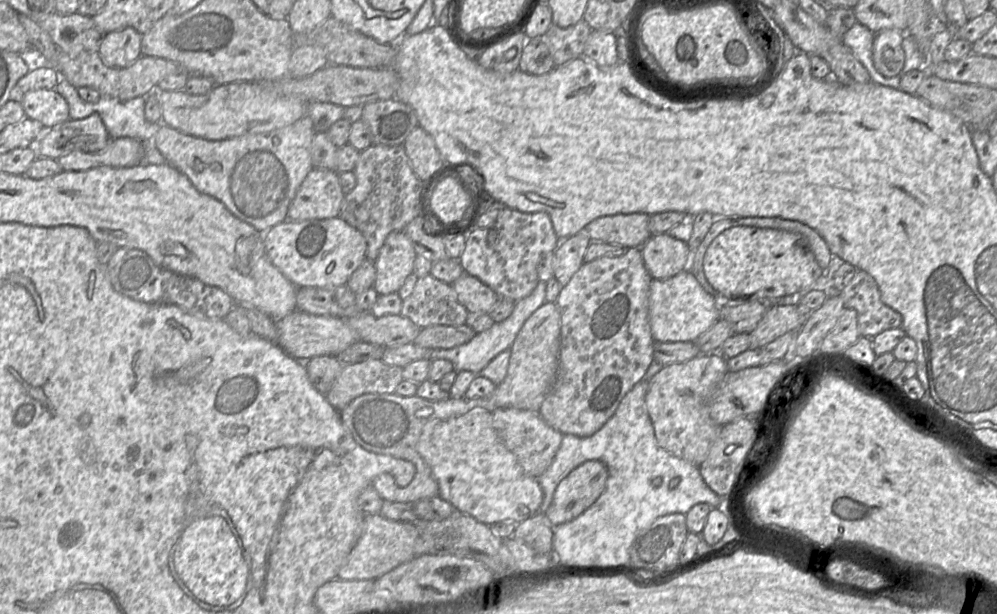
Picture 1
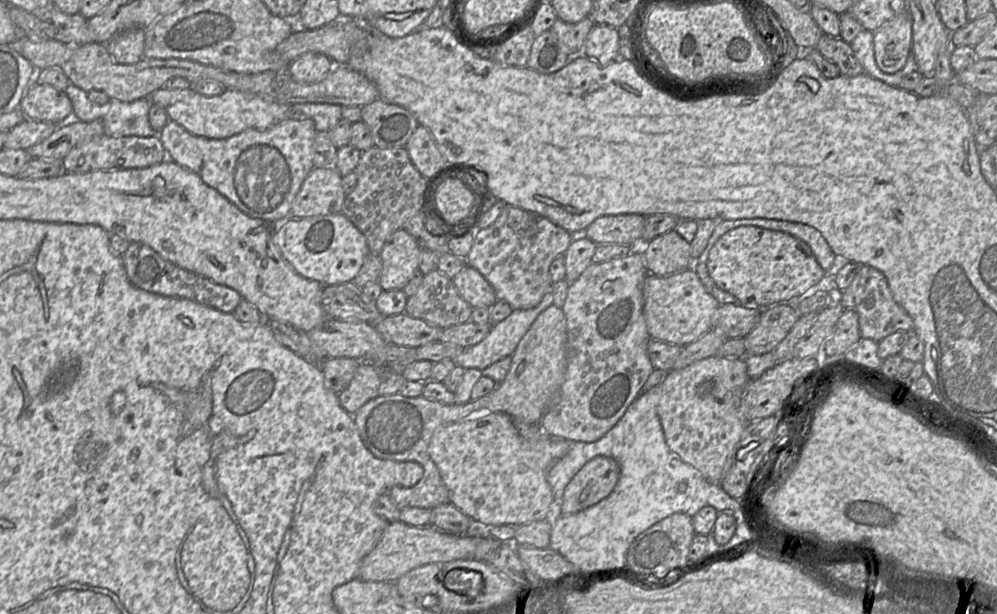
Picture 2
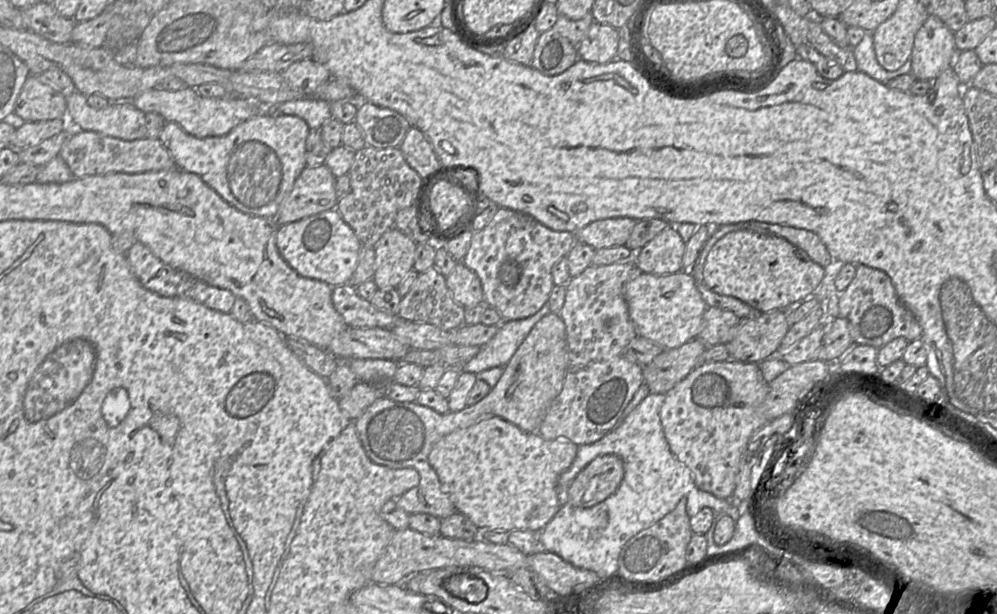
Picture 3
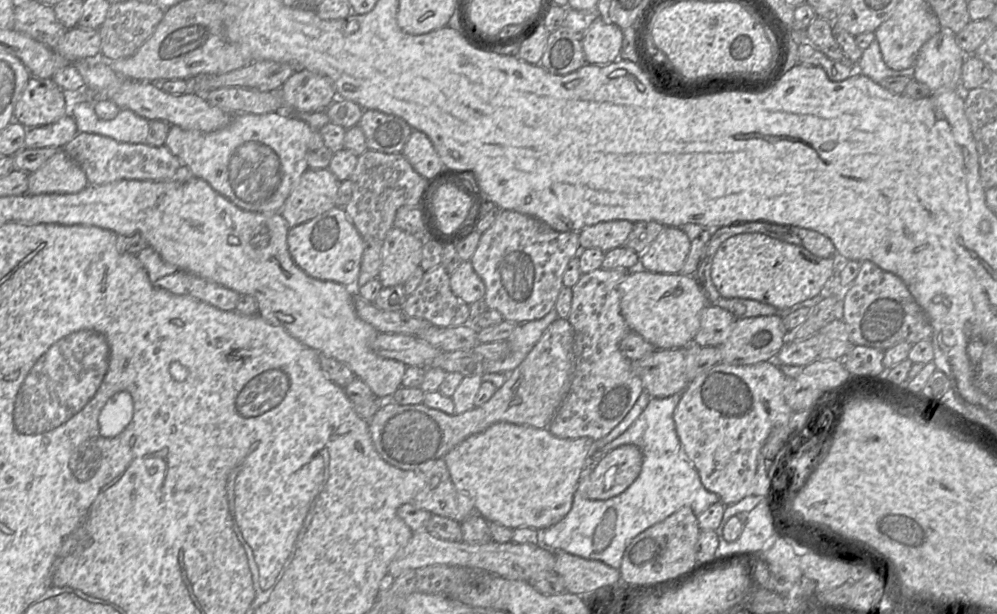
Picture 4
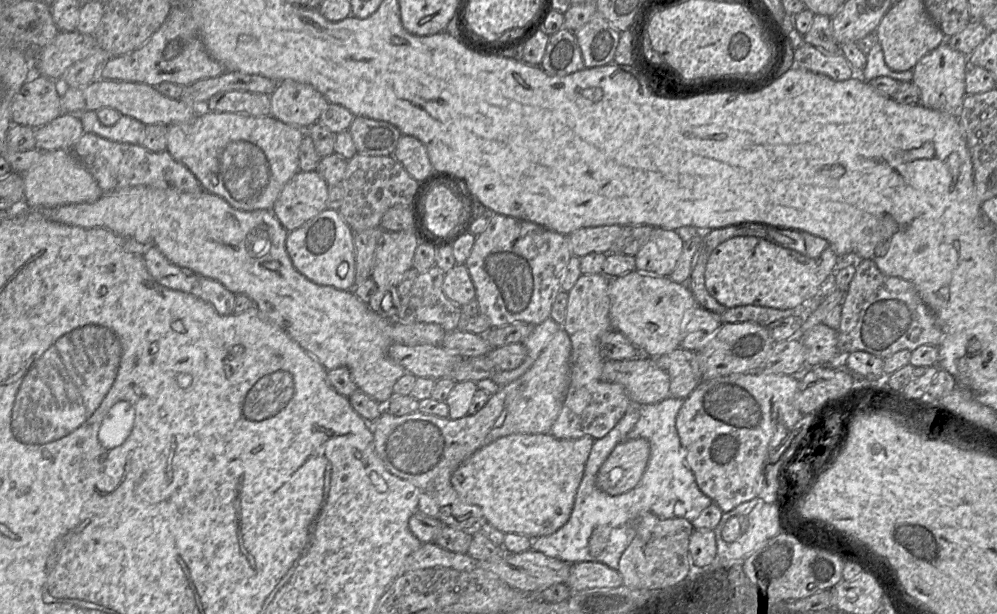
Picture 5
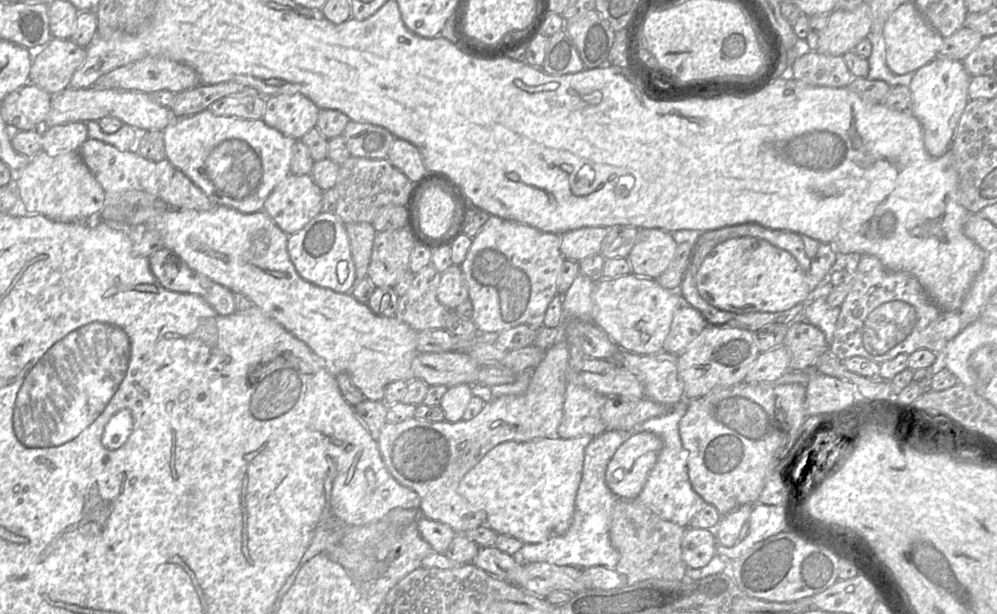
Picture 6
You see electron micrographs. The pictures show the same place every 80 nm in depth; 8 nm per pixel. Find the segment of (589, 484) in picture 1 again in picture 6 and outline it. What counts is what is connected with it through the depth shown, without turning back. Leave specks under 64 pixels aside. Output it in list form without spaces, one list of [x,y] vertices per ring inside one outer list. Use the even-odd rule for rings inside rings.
[[[631,432],[607,465],[605,482],[610,491],[621,499],[636,499],[662,447],[662,439],[652,432]]]

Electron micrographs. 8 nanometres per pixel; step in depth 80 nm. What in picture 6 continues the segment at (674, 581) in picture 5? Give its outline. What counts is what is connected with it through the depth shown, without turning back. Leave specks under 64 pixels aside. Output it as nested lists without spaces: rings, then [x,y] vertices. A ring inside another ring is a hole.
[[[618,499],[612,508],[609,531],[612,546],[620,554],[615,570],[626,577],[628,585],[645,580],[683,580],[687,568],[682,559],[681,550],[681,542],[685,530],[686,527],[661,518],[656,512],[636,499]]]

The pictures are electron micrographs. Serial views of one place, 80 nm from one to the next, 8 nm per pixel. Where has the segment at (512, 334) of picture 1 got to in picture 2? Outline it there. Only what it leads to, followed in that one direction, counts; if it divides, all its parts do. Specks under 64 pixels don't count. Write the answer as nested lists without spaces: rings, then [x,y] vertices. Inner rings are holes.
[[[549,290],[533,308],[514,310],[508,317],[497,324],[492,324],[487,336],[479,343],[463,349],[453,359],[455,364],[464,370],[486,369],[493,363],[512,356],[521,338],[527,332],[536,317],[553,304]]]

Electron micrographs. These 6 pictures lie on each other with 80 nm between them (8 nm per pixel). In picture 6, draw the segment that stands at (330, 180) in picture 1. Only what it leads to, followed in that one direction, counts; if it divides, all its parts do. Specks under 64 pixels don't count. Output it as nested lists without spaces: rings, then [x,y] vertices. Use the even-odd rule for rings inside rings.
[[[291,172],[272,190],[262,210],[291,235],[322,212],[322,194],[309,174]]]

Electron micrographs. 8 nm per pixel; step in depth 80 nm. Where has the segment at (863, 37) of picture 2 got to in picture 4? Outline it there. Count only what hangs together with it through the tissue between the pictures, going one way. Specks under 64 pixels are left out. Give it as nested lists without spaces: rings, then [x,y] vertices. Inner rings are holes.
[[[876,39],[863,51],[861,58],[855,65],[857,71],[877,83],[887,77],[907,76],[913,78],[914,73],[913,66],[904,70],[890,69],[883,61],[880,46]]]

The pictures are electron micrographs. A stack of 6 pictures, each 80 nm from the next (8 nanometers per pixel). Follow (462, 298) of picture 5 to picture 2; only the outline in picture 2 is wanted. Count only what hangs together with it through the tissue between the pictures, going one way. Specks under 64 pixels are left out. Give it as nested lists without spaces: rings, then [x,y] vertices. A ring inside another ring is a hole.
[[[465,266],[451,280],[472,308],[490,307],[498,301],[491,284],[471,266]]]

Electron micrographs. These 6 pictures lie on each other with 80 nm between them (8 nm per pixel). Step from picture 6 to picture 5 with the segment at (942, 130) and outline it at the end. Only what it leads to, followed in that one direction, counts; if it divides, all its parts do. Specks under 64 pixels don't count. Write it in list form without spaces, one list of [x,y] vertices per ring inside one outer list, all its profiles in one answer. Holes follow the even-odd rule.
[[[945,41],[924,55],[914,66],[912,82],[920,90],[920,104],[925,107],[958,114],[965,92],[968,57],[952,49]]]

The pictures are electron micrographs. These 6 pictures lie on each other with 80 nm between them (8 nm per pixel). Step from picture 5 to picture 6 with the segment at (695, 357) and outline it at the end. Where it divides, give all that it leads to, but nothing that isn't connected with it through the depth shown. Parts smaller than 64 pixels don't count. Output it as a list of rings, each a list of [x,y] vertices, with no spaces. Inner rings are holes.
[[[618,350],[612,360],[642,382],[646,398],[666,406],[684,399],[683,383],[677,370],[678,354],[660,351],[638,355]]]

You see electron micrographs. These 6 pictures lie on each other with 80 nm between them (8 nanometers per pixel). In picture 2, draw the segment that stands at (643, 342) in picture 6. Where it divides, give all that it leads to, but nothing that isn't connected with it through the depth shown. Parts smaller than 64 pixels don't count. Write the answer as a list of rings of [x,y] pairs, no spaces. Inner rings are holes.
[[[693,268],[668,276],[648,274],[643,283],[644,317],[650,339],[686,346],[714,327],[719,302],[700,281]]]

